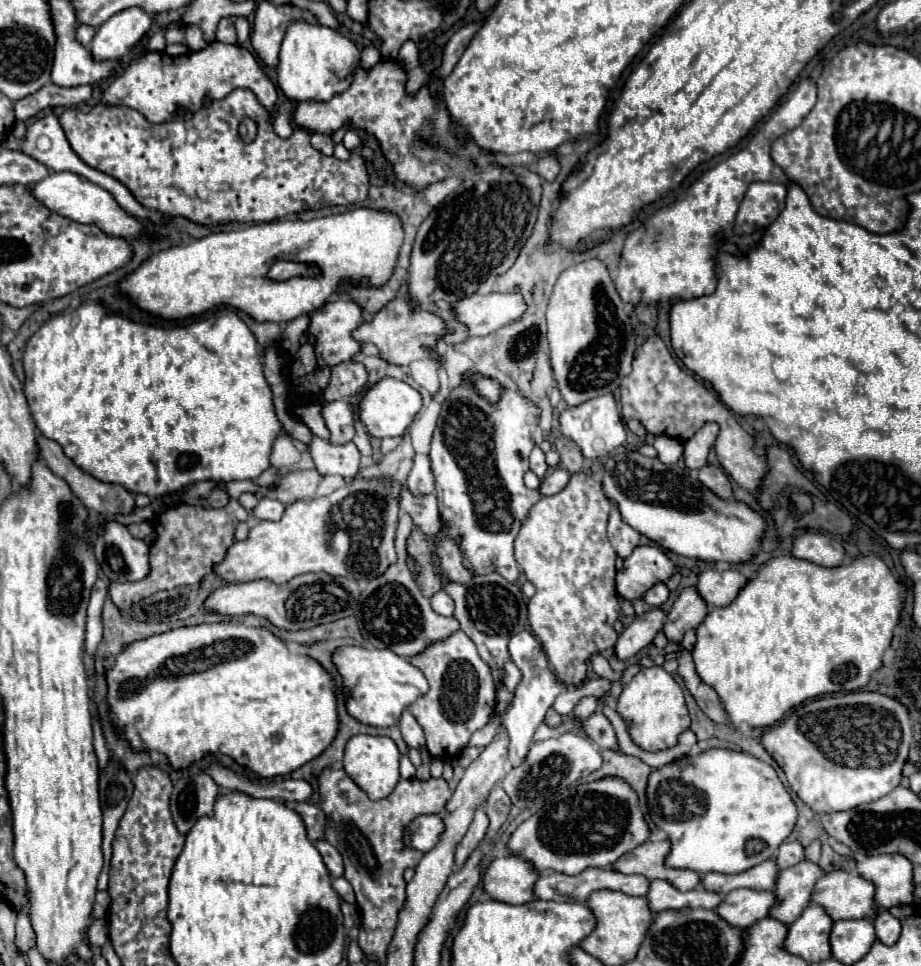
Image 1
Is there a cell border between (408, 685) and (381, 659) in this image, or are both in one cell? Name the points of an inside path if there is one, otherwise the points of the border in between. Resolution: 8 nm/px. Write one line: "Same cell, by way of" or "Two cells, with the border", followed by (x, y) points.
Same cell, by way of (391, 687)

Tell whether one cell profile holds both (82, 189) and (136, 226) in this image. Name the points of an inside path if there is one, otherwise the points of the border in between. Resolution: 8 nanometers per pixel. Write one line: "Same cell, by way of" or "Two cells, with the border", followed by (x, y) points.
Same cell, by way of (91, 194), (96, 212)

